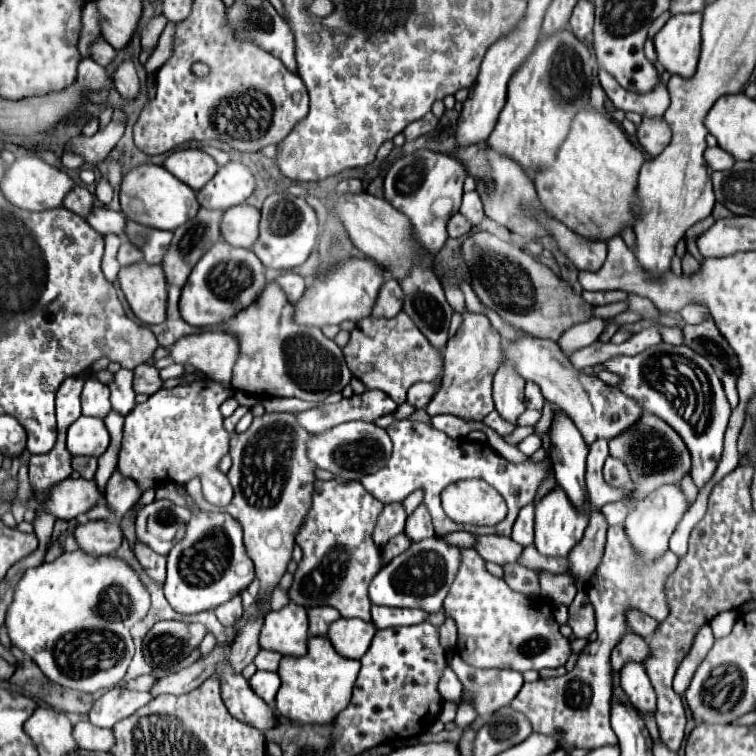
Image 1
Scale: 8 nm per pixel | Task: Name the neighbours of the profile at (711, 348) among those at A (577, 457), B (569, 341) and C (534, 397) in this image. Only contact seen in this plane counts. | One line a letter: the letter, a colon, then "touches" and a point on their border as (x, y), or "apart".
A: apart
B: apart
C: apart

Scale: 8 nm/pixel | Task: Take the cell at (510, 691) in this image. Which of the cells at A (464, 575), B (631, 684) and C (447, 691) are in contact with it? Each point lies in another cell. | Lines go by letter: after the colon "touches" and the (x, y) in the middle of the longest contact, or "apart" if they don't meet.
A: touches (499, 668)
B: apart
C: touches (461, 691)

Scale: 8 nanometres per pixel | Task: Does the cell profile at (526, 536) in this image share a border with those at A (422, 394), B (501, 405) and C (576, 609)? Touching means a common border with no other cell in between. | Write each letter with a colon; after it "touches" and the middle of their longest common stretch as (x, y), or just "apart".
A: apart
B: apart
C: apart

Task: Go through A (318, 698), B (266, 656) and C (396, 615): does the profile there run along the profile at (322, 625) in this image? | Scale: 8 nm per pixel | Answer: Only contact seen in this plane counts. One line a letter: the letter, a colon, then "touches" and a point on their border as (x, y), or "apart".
A: touches (318, 635)
B: apart
C: apart

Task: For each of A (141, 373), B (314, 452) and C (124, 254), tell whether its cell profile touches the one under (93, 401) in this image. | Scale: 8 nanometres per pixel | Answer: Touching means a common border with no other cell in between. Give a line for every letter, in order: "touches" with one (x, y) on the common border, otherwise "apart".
A: apart
B: apart
C: apart

